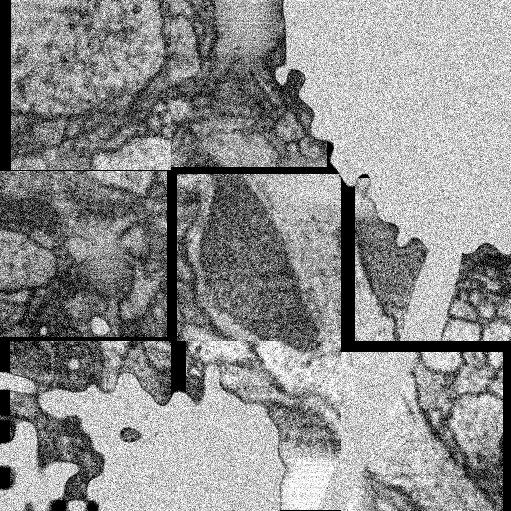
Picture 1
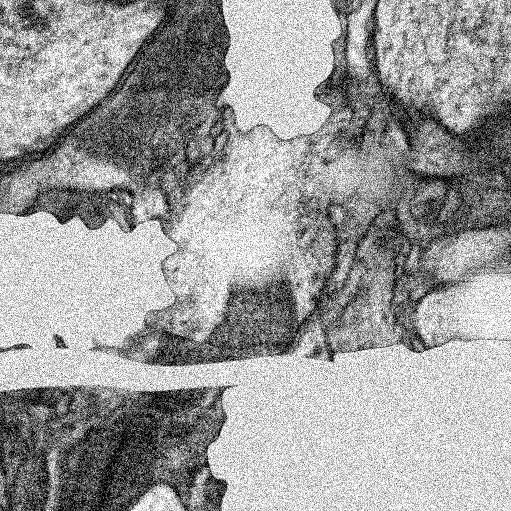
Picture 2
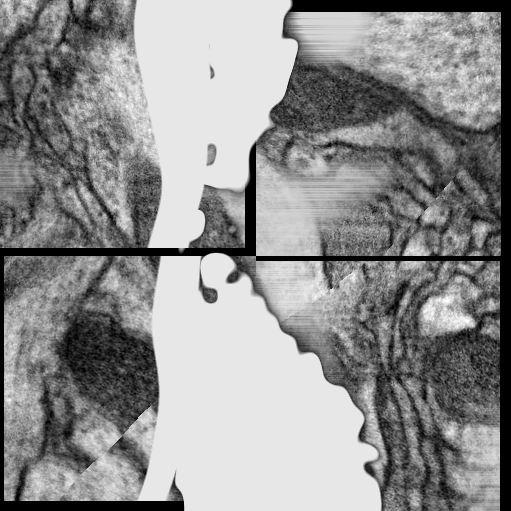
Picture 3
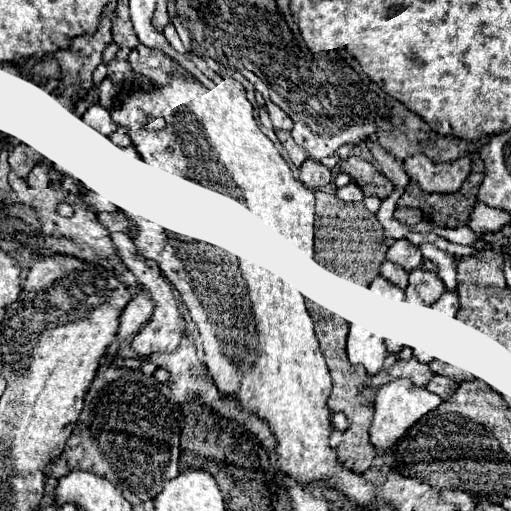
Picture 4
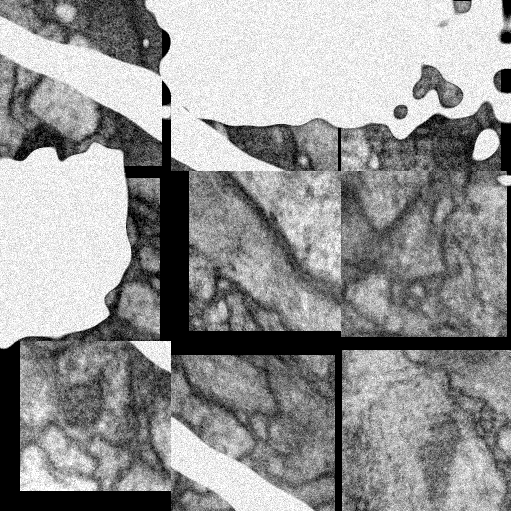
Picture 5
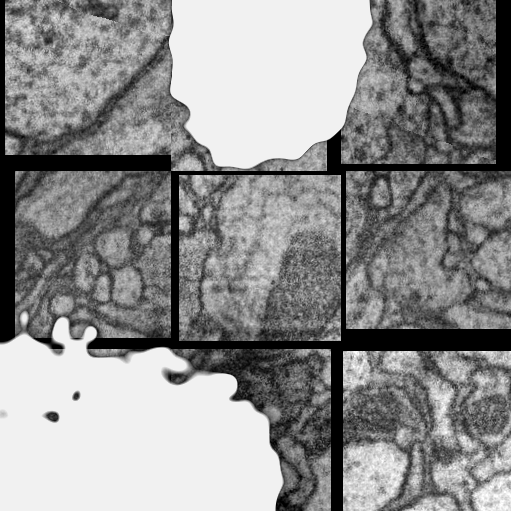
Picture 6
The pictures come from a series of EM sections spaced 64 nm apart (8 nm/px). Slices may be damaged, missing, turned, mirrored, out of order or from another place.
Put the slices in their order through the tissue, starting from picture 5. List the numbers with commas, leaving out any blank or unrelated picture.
5, 6, 2, 3, 4, 1

